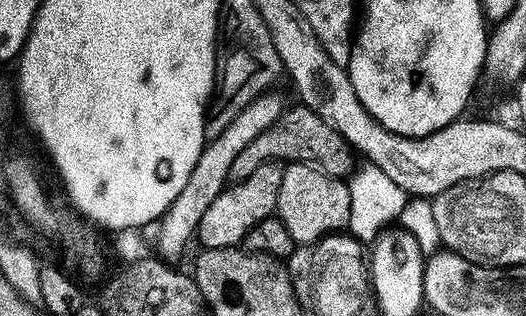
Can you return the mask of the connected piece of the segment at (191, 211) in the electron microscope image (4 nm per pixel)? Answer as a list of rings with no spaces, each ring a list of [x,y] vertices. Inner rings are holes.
[[[274,95],[256,97],[247,108],[240,110],[240,114],[236,114],[236,118],[227,126],[224,134],[220,134],[220,138],[209,141],[202,149],[200,158],[196,162],[196,170],[192,170],[192,178],[188,178],[188,186],[184,186],[180,194],[176,194],[176,202],[172,202],[172,206],[162,216],[158,226],[160,227],[158,248],[163,253],[158,252],[163,257],[178,256],[185,250],[186,243],[193,239],[197,231],[200,218],[224,189],[232,162],[236,162],[236,154],[240,154],[240,150],[244,150],[244,146],[248,146],[248,142],[252,142],[256,134],[264,134],[264,130],[268,130],[268,126],[272,126],[272,122],[276,122],[276,118],[282,115],[284,103],[282,104],[280,97]]]

